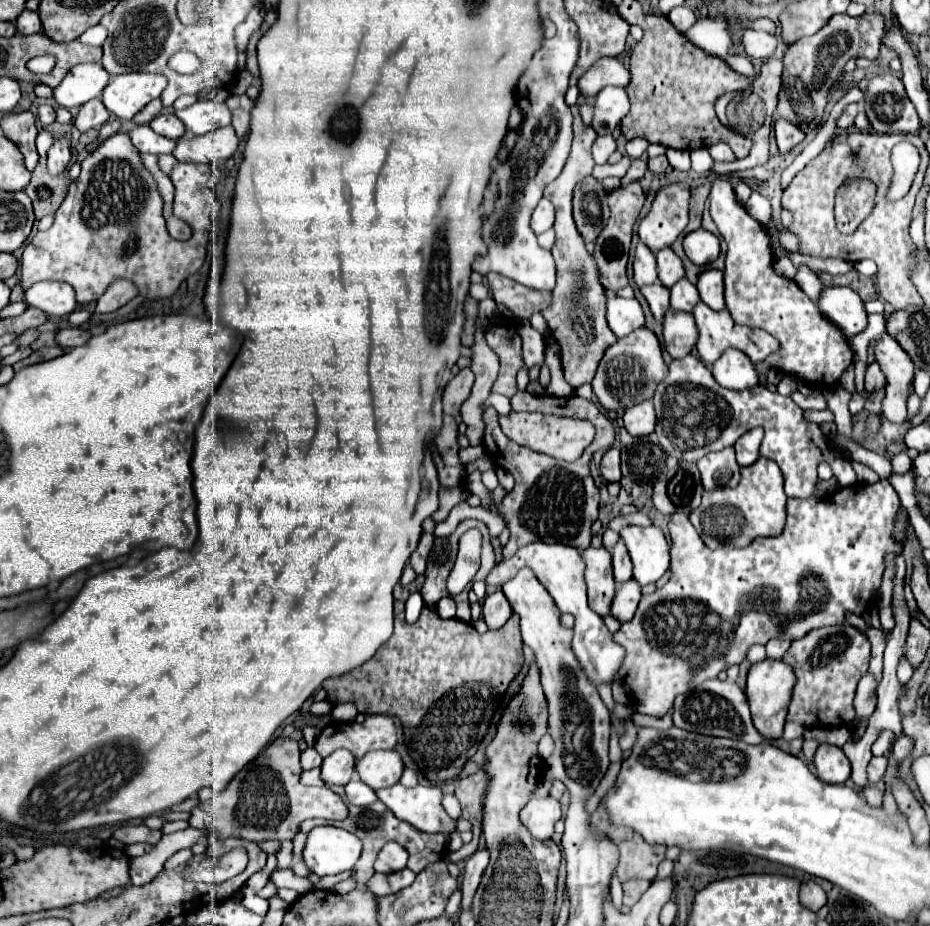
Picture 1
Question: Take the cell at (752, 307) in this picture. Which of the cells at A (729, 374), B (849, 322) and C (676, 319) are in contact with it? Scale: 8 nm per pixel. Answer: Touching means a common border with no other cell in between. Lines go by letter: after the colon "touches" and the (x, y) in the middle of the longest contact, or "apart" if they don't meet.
A: touches (756, 373)
B: touches (832, 322)
C: apart

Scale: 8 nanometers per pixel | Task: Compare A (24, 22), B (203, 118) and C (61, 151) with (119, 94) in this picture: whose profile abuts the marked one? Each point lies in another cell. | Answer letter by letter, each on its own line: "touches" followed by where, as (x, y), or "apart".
A: apart
B: apart
C: apart

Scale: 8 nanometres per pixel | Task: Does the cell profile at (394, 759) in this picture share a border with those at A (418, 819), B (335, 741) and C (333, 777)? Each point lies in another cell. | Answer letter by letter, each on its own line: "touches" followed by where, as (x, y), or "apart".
A: touches (387, 786)
B: touches (375, 750)
C: touches (354, 767)

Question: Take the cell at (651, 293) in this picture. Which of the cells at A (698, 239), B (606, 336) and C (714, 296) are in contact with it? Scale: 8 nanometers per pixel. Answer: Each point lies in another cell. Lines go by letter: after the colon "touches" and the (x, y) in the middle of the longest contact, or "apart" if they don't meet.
A: apart
B: apart
C: apart

